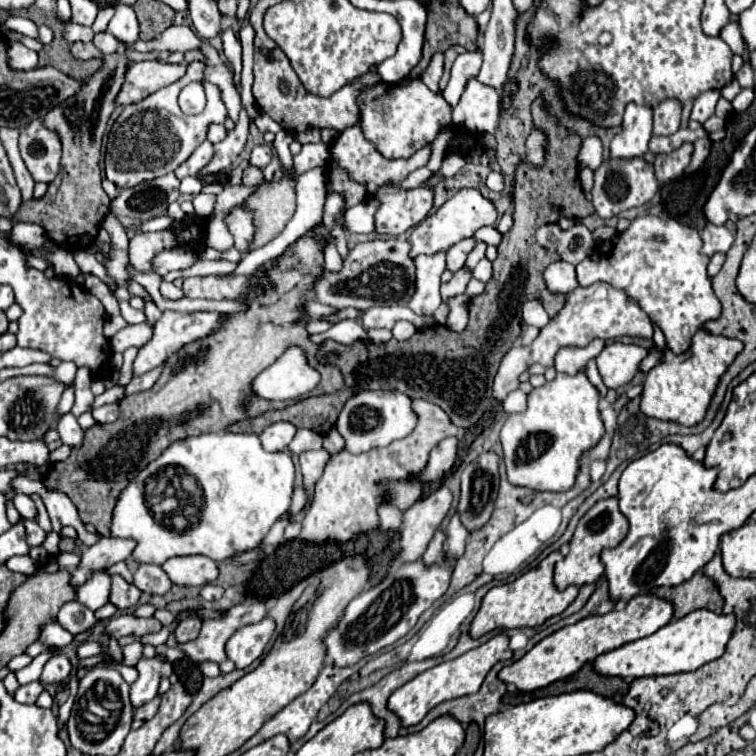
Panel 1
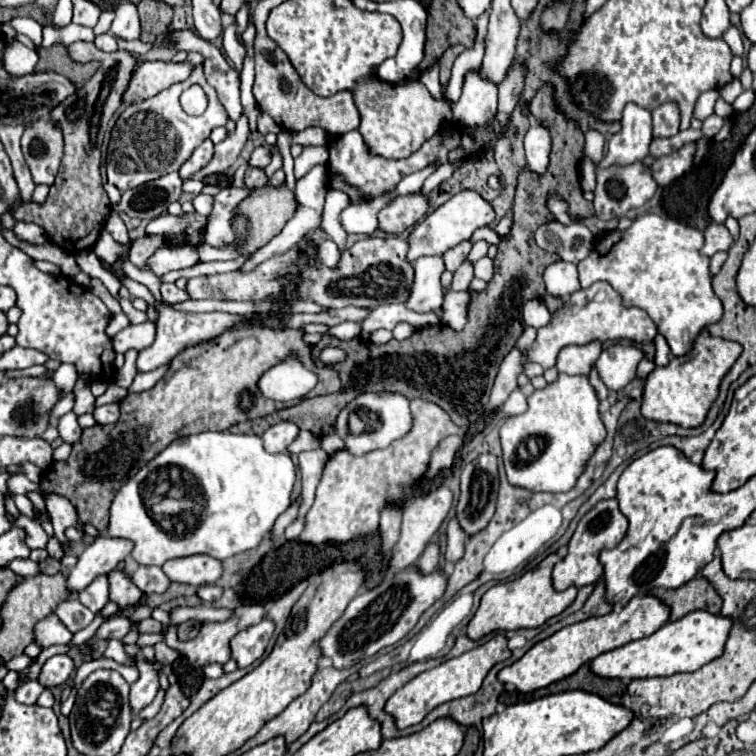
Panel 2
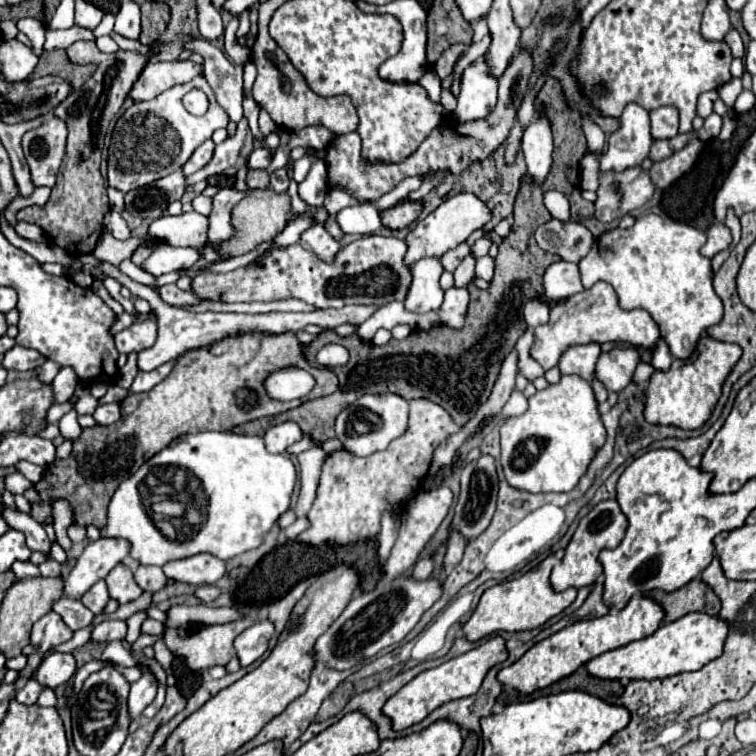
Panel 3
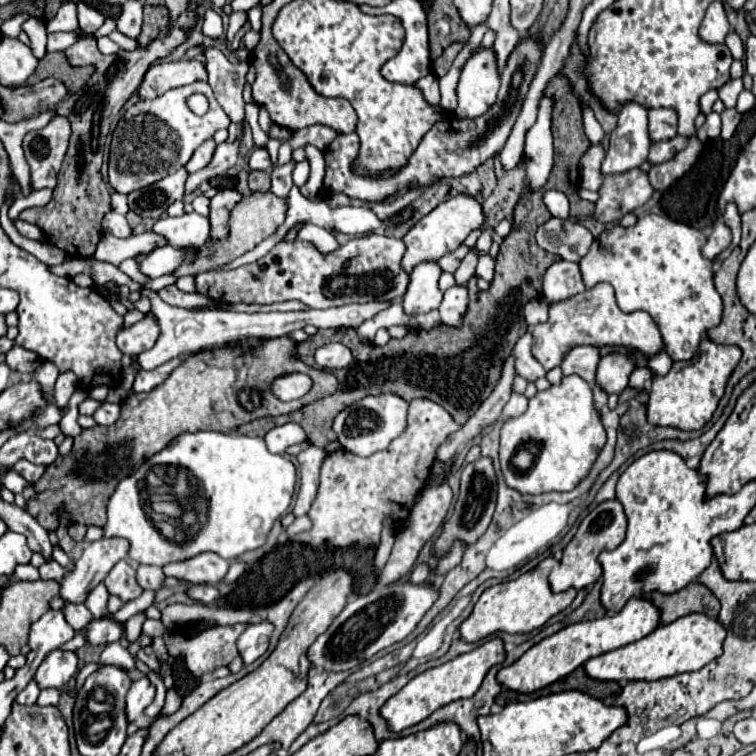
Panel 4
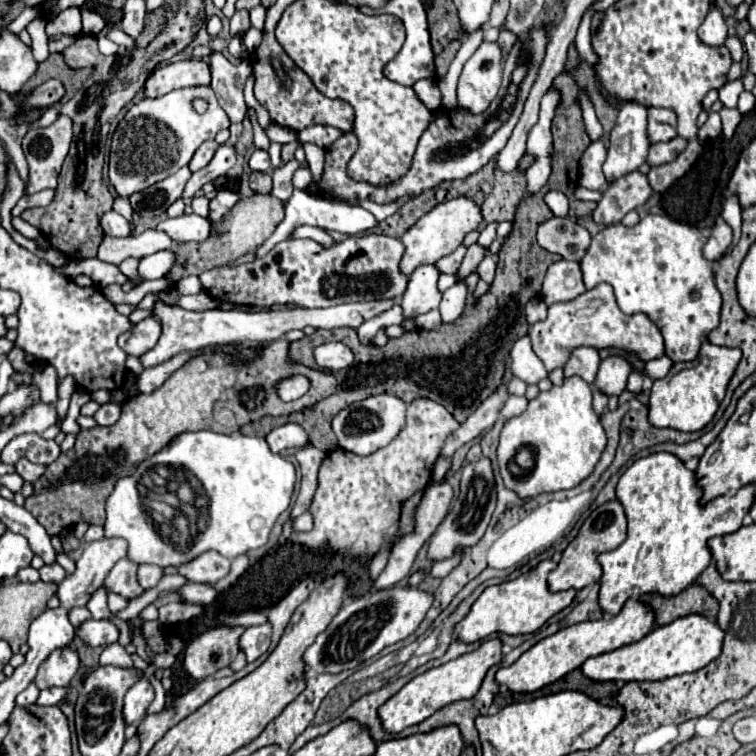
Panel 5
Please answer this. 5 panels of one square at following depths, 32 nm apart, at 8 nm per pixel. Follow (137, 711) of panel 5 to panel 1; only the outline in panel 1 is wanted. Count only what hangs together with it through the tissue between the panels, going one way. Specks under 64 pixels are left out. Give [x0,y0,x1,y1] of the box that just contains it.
[130,656,172,708]

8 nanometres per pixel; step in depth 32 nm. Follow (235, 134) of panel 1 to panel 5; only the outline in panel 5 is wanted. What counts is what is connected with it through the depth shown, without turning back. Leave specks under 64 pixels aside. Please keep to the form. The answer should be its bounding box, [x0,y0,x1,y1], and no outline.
[182,144,236,198]

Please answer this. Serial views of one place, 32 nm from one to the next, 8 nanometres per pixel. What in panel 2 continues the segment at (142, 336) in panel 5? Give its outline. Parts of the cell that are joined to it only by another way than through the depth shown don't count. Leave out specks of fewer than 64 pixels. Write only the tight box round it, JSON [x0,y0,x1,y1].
[112,322,156,354]

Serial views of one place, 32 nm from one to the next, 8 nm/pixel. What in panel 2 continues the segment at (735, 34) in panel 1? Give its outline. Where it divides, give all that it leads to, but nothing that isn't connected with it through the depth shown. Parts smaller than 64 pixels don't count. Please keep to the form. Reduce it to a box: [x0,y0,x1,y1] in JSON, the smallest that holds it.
[722,26,744,56]

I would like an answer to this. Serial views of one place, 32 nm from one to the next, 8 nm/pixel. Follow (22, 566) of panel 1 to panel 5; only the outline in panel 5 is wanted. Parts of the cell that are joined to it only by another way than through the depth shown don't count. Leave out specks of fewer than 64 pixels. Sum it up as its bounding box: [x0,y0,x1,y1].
[16,566,40,582]

